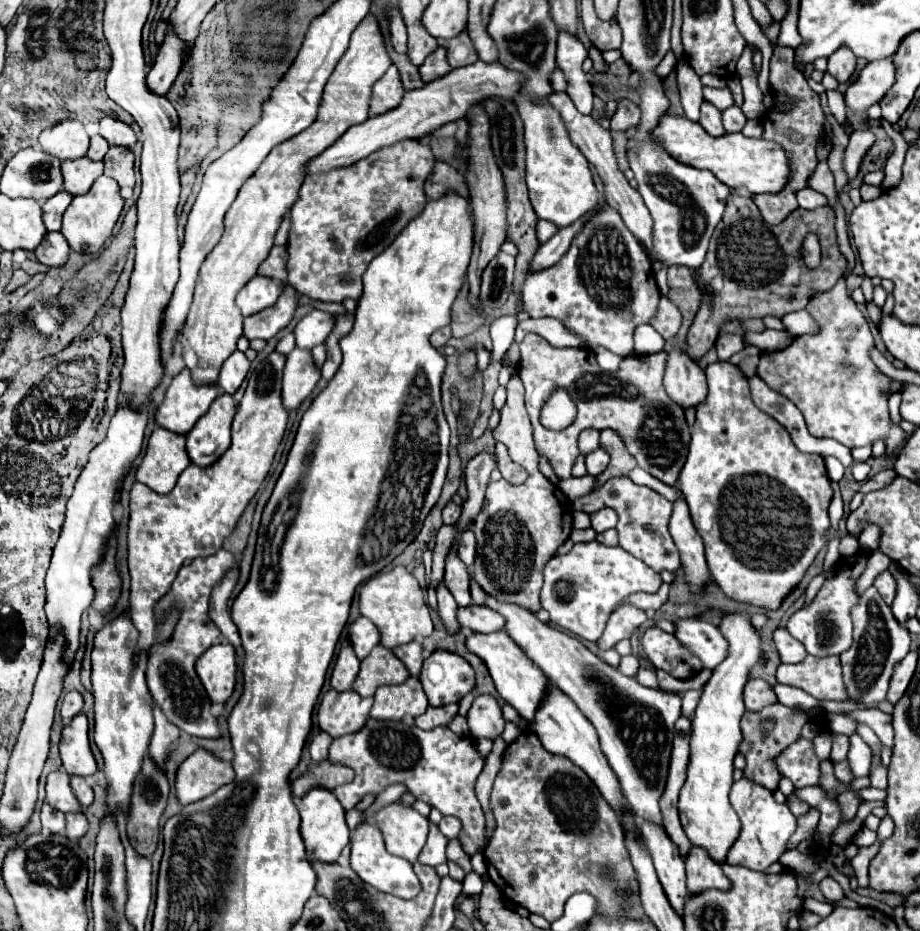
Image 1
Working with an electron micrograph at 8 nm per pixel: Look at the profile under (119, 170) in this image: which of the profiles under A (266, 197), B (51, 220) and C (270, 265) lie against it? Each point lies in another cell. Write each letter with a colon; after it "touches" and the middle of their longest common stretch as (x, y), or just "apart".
A: apart
B: apart
C: apart

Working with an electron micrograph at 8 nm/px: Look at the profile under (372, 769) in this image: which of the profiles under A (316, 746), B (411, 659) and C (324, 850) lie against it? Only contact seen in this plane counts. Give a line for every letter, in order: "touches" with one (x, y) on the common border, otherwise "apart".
A: touches (329, 748)
B: apart
C: touches (338, 800)

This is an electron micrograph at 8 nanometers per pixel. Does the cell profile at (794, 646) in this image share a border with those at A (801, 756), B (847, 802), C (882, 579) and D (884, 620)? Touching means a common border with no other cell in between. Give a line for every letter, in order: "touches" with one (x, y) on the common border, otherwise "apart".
A: apart
B: apart
C: apart
D: apart

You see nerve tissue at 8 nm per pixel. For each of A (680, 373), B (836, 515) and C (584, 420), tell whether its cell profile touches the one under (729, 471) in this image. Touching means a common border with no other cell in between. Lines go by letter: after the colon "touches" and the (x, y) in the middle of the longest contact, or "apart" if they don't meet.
A: touches (706, 388)
B: touches (829, 504)
C: touches (686, 456)

